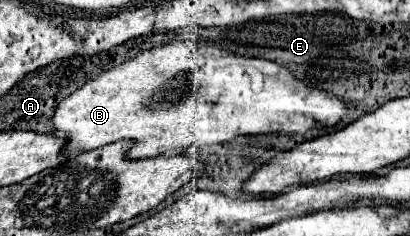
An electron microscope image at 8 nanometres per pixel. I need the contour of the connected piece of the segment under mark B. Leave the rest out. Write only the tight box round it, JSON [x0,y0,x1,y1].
[53,41,353,159]

